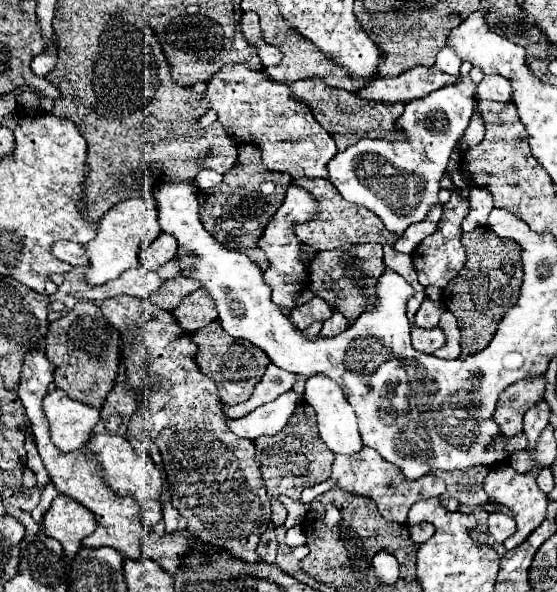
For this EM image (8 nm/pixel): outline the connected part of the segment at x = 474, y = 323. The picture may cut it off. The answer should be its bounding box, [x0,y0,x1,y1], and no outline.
[442,226,524,358]

